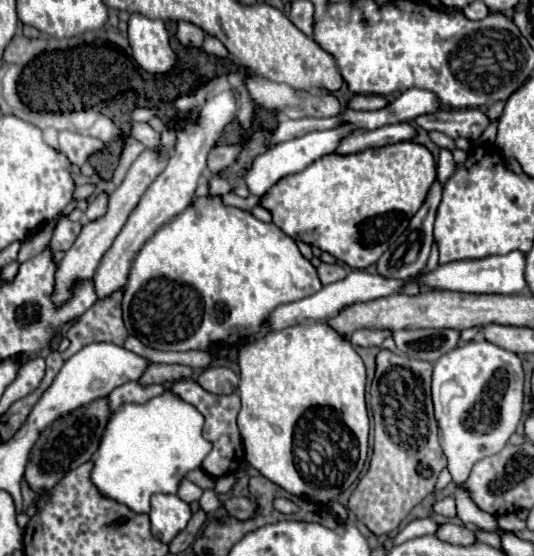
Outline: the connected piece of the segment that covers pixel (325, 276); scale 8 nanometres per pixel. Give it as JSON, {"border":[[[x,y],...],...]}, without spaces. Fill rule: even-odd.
{"border":[[[322,262],[318,266],[318,276],[320,276],[322,284],[332,284],[332,282],[344,278],[346,270],[340,264],[326,264],[326,262]]]}

